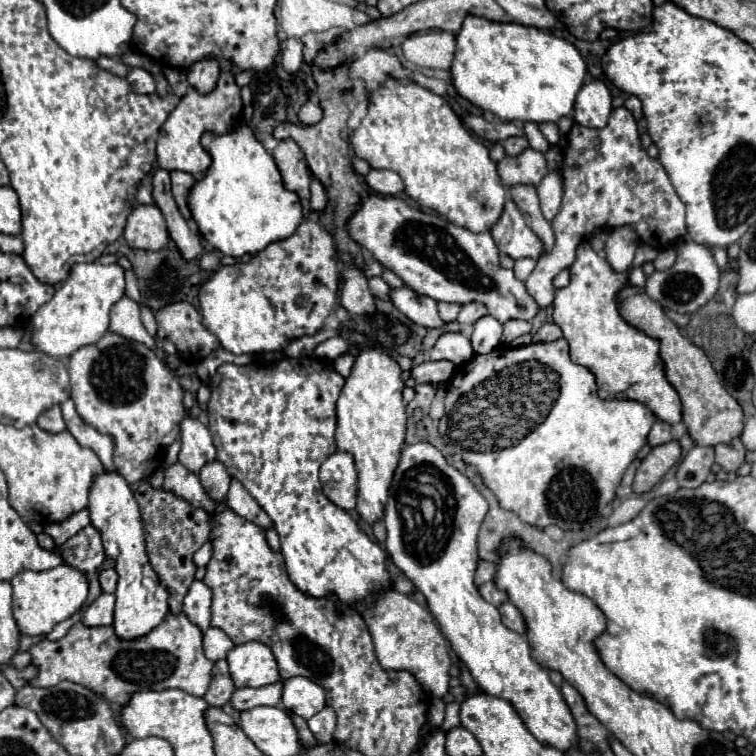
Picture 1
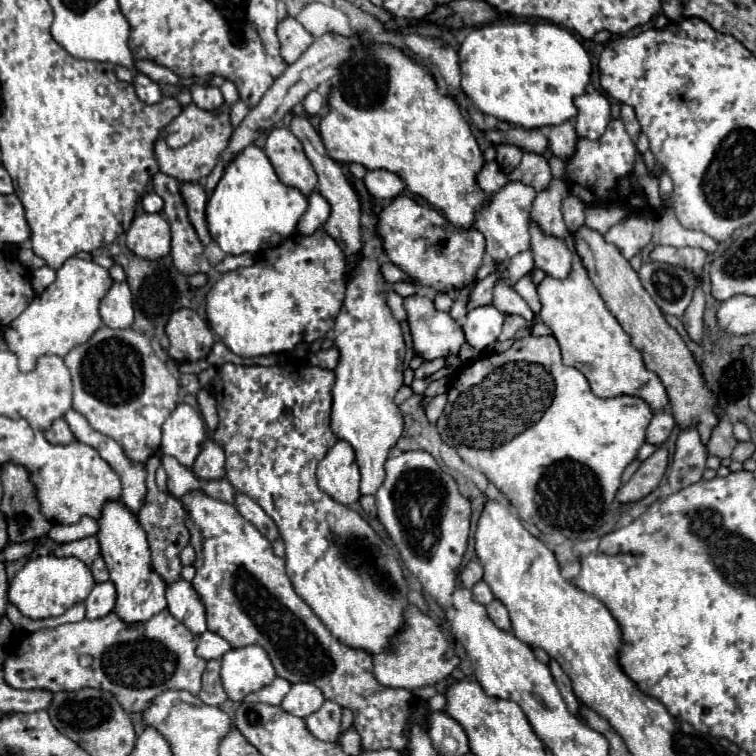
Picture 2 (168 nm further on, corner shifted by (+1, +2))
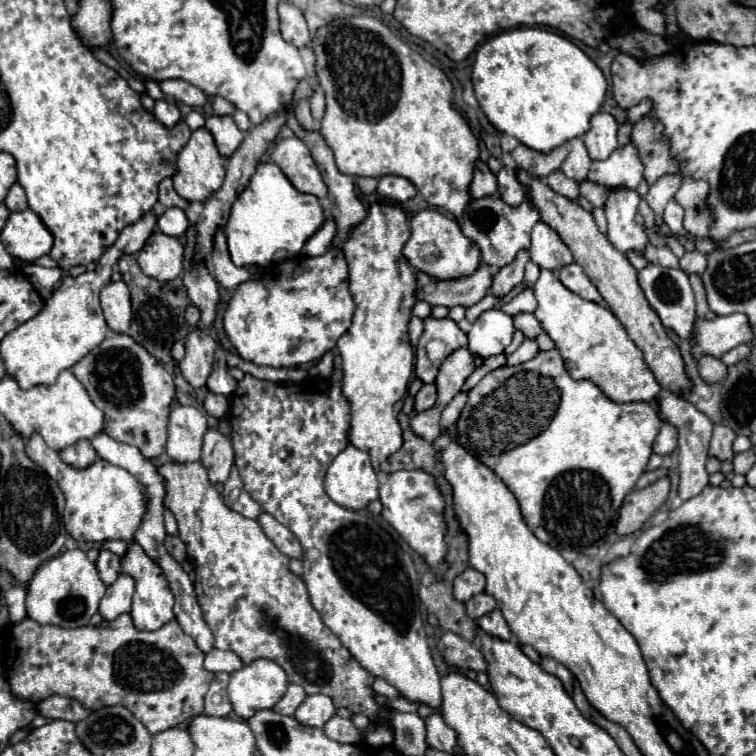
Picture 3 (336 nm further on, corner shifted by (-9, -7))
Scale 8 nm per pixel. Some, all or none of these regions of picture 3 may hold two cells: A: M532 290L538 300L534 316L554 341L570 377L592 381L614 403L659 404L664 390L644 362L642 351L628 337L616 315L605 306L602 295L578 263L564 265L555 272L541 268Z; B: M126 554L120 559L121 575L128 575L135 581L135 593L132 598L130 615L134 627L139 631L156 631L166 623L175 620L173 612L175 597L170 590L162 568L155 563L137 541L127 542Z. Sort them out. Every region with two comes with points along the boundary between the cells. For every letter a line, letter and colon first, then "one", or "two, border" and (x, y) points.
A: two, border (555, 272), (557, 278), (570, 290), (583, 298), (603, 304)
B: one

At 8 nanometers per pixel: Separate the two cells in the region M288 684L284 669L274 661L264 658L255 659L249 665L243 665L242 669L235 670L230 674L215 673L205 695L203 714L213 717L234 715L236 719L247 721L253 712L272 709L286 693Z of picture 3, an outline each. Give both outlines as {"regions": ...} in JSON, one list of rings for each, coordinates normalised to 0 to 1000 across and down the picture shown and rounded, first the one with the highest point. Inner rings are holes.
{"regions":[[[[337,872],[329,880],[321,880],[320,885],[308,888],[303,896],[300,915],[308,934],[307,946],[327,954],[335,942],[360,938],[378,917],[381,905],[376,885],[357,872]]],[[[288,889],[283,892],[280,902],[271,919],[271,937],[269,944],[282,948],[299,948],[307,946],[308,934],[304,927],[300,909],[304,892]]]]}

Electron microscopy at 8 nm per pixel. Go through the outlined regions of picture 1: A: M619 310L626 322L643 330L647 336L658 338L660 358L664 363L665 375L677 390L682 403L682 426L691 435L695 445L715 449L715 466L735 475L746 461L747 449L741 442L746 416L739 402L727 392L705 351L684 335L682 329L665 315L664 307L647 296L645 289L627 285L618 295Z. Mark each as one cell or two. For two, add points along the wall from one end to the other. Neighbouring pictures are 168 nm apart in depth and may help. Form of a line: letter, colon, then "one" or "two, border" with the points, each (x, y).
A: two, border (739, 438), (735, 437), (728, 444), (717, 443), (713, 446)

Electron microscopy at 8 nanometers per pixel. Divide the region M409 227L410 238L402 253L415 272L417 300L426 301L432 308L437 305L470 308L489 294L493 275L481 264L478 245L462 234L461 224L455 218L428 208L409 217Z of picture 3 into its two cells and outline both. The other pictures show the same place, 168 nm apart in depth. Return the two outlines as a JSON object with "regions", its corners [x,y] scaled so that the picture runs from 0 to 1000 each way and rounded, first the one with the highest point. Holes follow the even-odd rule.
{"regions":[[[[575,275],[552,279],[541,287],[542,315],[534,323],[533,339],[548,360],[563,361],[581,372],[622,366],[638,345],[632,324],[611,310],[610,296],[602,288]]],[[[639,349],[616,368],[581,372],[557,360],[549,360],[549,368],[552,397],[563,398],[571,407],[578,403],[593,407],[614,403],[622,407],[647,389],[652,372],[652,364]]]]}

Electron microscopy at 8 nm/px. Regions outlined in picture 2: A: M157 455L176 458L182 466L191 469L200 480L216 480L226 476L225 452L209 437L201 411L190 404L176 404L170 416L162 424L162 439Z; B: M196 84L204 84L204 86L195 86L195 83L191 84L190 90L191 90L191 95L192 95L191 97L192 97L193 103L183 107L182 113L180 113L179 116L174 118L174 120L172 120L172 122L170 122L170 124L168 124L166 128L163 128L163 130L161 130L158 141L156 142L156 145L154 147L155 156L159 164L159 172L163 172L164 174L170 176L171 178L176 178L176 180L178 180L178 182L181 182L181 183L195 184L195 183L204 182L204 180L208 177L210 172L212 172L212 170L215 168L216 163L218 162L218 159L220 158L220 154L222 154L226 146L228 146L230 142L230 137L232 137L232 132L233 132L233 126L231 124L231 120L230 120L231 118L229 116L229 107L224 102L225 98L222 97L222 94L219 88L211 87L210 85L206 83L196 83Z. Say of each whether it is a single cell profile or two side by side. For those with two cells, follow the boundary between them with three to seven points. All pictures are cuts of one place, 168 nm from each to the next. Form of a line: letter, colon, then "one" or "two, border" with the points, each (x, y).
A: two, border (208, 437), (200, 444), (199, 452), (190, 466), (191, 468)
B: two, border (224, 102), (215, 112), (202, 109), (192, 103)

